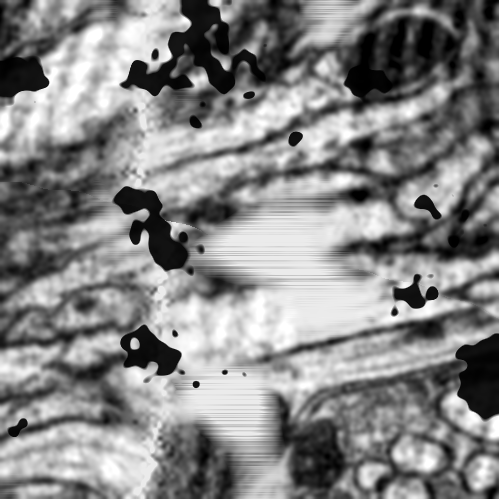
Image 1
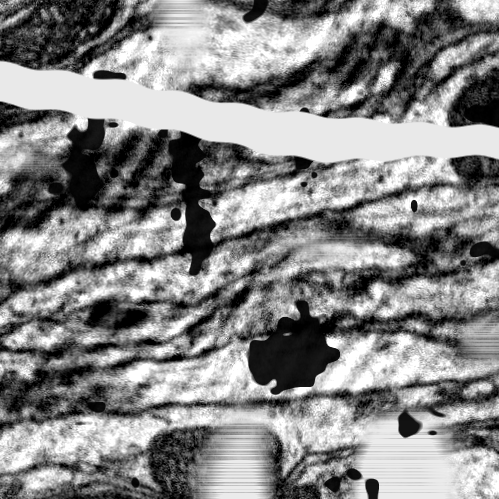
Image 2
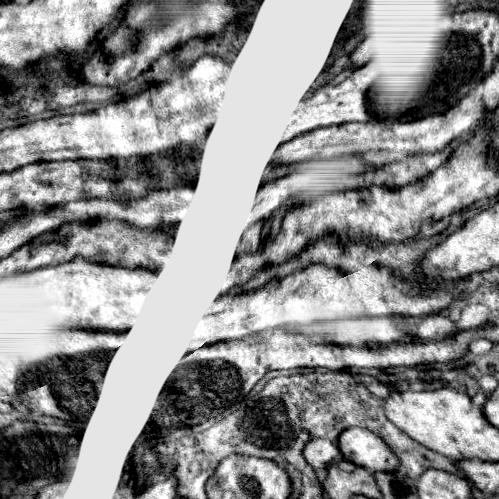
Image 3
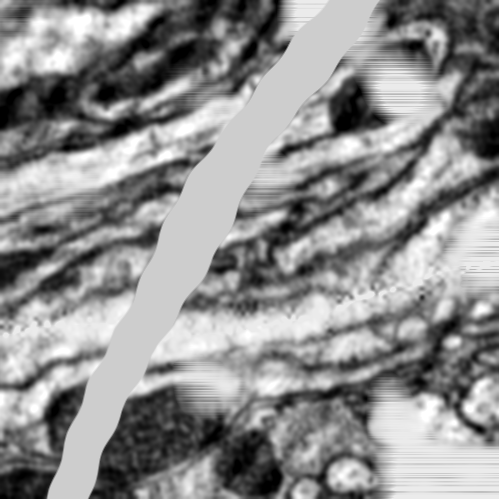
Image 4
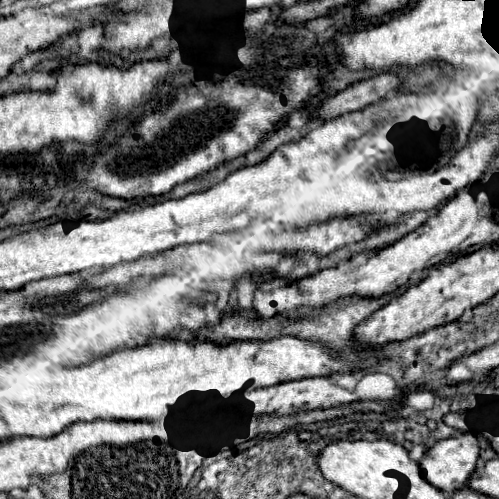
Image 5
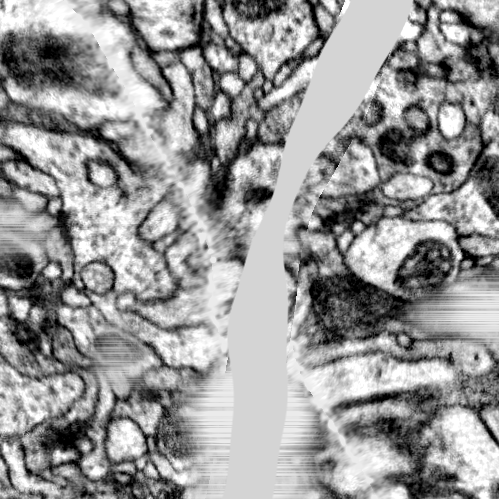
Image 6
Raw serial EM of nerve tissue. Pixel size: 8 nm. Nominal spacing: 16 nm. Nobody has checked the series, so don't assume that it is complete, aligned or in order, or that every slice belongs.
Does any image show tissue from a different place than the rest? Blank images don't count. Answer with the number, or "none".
6

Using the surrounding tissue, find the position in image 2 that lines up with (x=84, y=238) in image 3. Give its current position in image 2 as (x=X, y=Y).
(x=237, y=318)

